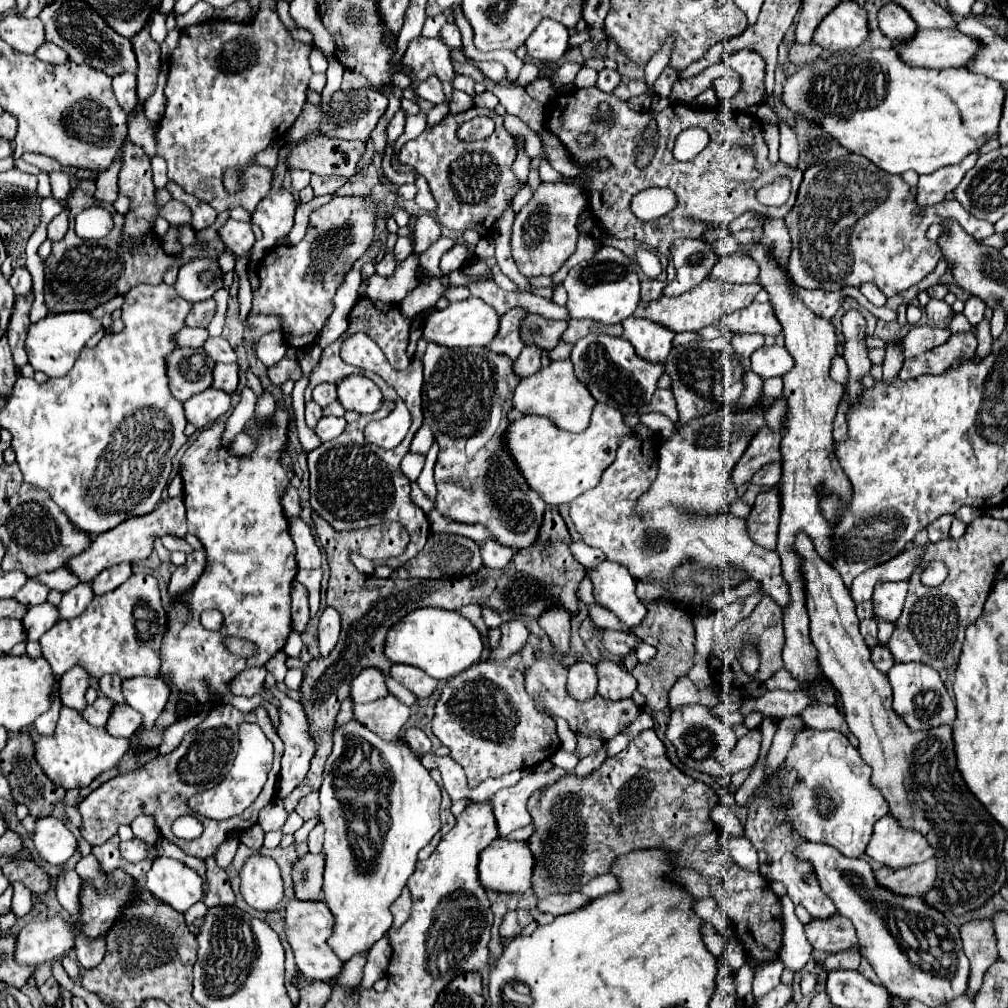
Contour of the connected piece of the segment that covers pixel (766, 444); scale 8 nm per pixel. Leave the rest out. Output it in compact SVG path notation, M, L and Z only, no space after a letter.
M763 427L755 435L755 439L751 439L747 451L731 471L731 483L735 485L735 489L749 483L753 473L757 473L763 465L781 459L781 451L779 451L781 435L783 435L783 429L773 433L769 427Z

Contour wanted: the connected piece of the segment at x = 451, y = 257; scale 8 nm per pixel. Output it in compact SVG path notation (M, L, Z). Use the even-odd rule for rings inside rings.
M455 243L449 251L445 251L445 253L441 255L439 267L441 271L447 275L447 273L453 271L453 269L461 269L469 257L471 257L471 253L469 253L467 245Z

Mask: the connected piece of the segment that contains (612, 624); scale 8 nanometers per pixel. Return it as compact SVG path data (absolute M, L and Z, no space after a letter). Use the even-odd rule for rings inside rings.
M589 605L589 617L593 619L593 623L601 629L612 629L617 631L623 631L626 633L631 633L628 627L621 623L611 611L607 611L605 607L599 607L599 605Z

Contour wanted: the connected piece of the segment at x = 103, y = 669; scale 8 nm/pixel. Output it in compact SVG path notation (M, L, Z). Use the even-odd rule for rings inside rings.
M133 573L115 591L93 597L79 617L59 621L39 639L39 643L43 657L57 677L75 665L97 679L107 673L119 675L121 679L157 677L161 667L159 647L165 629L165 609L161 605L157 579L151 573Z

